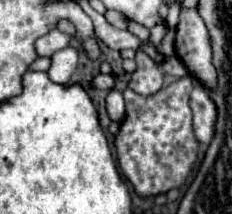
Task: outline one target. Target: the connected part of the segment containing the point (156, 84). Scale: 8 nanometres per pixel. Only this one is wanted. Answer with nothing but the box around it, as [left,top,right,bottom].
[130,51,164,97]

